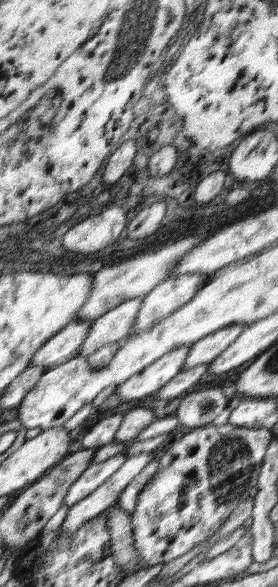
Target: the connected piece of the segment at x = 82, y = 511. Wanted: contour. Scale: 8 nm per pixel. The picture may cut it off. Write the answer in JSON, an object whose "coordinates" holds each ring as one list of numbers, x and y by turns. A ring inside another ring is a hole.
{"coordinates":[[158,450,142,452,138,455,128,457,112,476,104,484,101,484,94,492,86,498,73,504,65,512,65,519,60,535,69,535,91,518,103,513,121,495,125,486,144,470,144,467,158,456]]}

